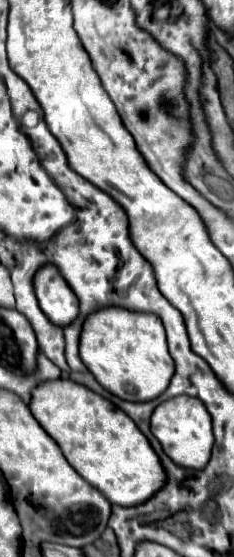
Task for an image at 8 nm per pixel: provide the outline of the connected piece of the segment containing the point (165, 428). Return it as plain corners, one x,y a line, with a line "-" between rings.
175,396
165,402
161,402
151,416
151,432
159,440
163,452
183,468
199,470
207,466
213,446
213,432
211,432
211,416
207,414
207,408
203,402
191,396

